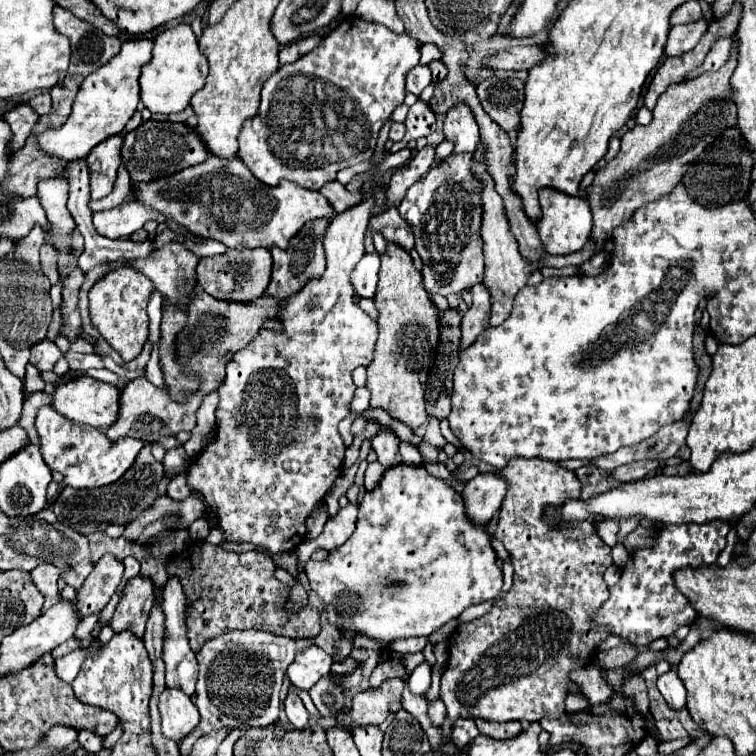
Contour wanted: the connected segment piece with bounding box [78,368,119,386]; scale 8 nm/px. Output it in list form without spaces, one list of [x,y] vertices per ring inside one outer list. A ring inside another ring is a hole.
[[[103,368],[103,369],[88,369],[86,371],[78,371],[78,375],[88,375],[98,379],[100,381],[112,383],[114,385],[119,385],[117,380],[117,375],[110,370]]]

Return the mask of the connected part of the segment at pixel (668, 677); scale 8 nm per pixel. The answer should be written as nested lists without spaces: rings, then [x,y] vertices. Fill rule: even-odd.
[[[672,671],[664,673],[658,677],[658,691],[662,693],[666,705],[670,709],[682,709],[686,705],[686,691],[684,691],[684,685],[680,683],[680,677]]]

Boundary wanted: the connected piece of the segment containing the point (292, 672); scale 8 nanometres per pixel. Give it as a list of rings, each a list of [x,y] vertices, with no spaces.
[[[308,647],[296,655],[296,659],[286,669],[286,677],[292,687],[300,691],[308,691],[320,677],[330,673],[334,659],[320,647]]]

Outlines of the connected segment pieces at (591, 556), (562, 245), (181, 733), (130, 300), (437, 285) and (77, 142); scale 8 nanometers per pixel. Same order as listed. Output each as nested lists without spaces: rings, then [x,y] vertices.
[[[512,459],[498,473],[508,483],[506,497],[494,527],[494,537],[500,539],[510,553],[514,565],[514,585],[502,595],[492,611],[480,619],[458,627],[454,645],[448,649],[448,663],[442,673],[440,699],[448,709],[450,723],[456,719],[486,719],[496,723],[506,721],[540,721],[544,715],[566,713],[564,699],[568,693],[568,673],[588,665],[594,659],[594,649],[608,635],[588,627],[588,611],[596,611],[608,599],[604,571],[612,565],[610,547],[596,535],[592,521],[582,523],[544,523],[546,507],[562,507],[568,499],[580,499],[580,481],[568,469],[548,459]]]
[[[542,189],[540,191],[540,207],[542,207],[542,219],[538,223],[538,235],[542,239],[546,253],[570,255],[570,253],[580,251],[588,243],[590,231],[592,231],[592,215],[590,215],[588,201],[584,197],[570,197],[560,191]]]
[[[166,687],[158,699],[158,711],[162,715],[162,733],[172,741],[182,741],[198,723],[200,715],[188,695],[180,689]]]
[[[120,267],[118,271],[108,273],[102,277],[92,289],[90,289],[90,317],[92,323],[98,327],[100,335],[112,345],[112,349],[118,352],[123,361],[131,361],[142,351],[146,339],[148,339],[148,315],[146,315],[146,305],[150,301],[150,295],[154,293],[154,283],[140,271],[132,271],[130,267]]]
[[[452,153],[438,161],[424,179],[414,183],[398,211],[412,227],[416,251],[424,263],[422,279],[430,295],[460,293],[484,275],[484,253],[480,243],[480,183],[472,179],[468,153]]]
[[[136,39],[136,41],[124,41],[122,49],[116,57],[112,57],[106,65],[102,65],[98,71],[88,75],[74,99],[72,115],[60,129],[44,131],[38,135],[40,147],[48,155],[56,155],[60,159],[72,161],[88,157],[88,153],[102,141],[106,141],[112,135],[120,135],[128,123],[128,119],[136,113],[138,101],[140,101],[140,89],[138,89],[138,77],[140,67],[152,59],[152,41],[148,39]]]

